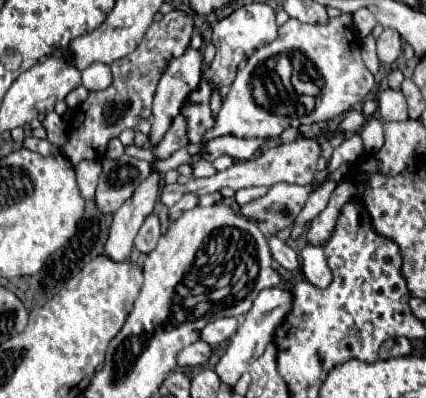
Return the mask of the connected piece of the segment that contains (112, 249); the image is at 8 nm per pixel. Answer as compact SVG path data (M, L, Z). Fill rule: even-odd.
M152 164L150 178L146 182L138 184L138 190L116 210L112 226L110 226L110 236L104 246L104 254L110 256L116 262L128 260L130 250L134 248L134 238L146 220L148 214L152 214L154 204L158 200L158 190L160 190L160 174Z

